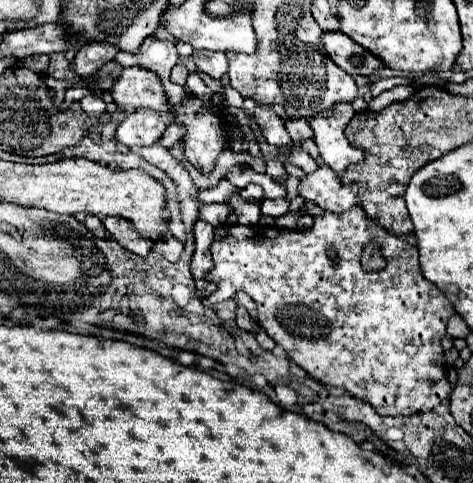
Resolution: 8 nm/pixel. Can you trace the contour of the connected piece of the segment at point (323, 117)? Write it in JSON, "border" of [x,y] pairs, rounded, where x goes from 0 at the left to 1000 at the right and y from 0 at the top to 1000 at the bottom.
{"border":[[[710,213],[698,234],[672,234],[655,251],[677,321],[710,362],[723,362],[736,342],[770,329],[770,308],[744,304],[727,280],[727,263],[744,242],[748,226],[740,213]]]}

